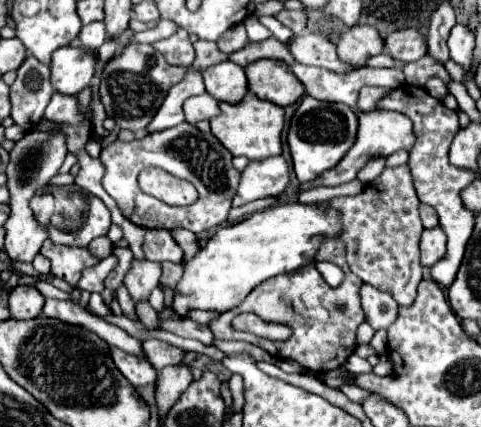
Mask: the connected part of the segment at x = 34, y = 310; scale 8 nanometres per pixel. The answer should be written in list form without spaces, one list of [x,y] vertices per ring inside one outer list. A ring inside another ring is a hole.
[[[16,286],[10,292],[10,316],[16,320],[30,320],[42,314],[44,296],[34,286]]]

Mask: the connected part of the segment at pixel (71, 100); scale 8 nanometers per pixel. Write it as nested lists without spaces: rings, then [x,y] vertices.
[[[60,92],[52,94],[52,100],[48,102],[44,116],[48,120],[60,120],[60,122],[78,122],[82,120],[80,110],[78,110],[78,102],[74,96],[64,96]]]

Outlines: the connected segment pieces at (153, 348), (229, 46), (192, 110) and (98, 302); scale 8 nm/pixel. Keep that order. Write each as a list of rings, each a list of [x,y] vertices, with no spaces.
[[[148,340],[148,342],[142,342],[142,352],[146,356],[146,360],[156,368],[156,370],[162,370],[164,366],[170,366],[170,364],[180,364],[184,362],[186,358],[186,350],[182,348],[176,348],[172,344],[166,344],[166,342],[160,342],[160,340]]]
[[[236,24],[232,28],[228,28],[220,38],[218,38],[218,48],[226,54],[230,52],[236,52],[240,50],[244,44],[248,44],[248,36],[246,36],[246,30],[244,30],[244,24]]]
[[[204,92],[200,96],[192,96],[184,102],[184,116],[186,116],[186,122],[190,122],[190,124],[196,124],[200,120],[210,120],[218,114],[220,114],[218,100],[212,98],[208,92]]]
[[[92,294],[92,296],[90,296],[90,308],[92,308],[92,312],[96,312],[98,316],[108,316],[108,314],[112,314],[112,310],[106,306],[106,302],[102,300],[100,294]]]

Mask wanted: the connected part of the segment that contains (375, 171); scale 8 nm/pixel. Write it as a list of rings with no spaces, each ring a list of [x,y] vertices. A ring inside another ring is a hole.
[[[374,158],[374,160],[370,160],[360,172],[358,172],[358,180],[362,180],[364,184],[370,184],[376,176],[380,176],[382,174],[382,170],[384,170],[384,158]]]

